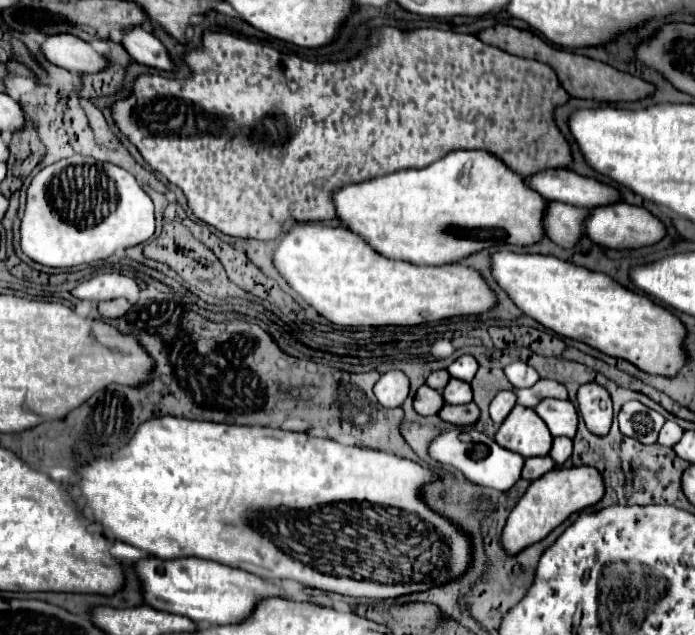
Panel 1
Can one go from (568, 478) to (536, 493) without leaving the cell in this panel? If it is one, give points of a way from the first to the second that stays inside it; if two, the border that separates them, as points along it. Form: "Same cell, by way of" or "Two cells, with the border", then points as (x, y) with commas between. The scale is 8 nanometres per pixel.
Same cell, by way of (552, 485)

